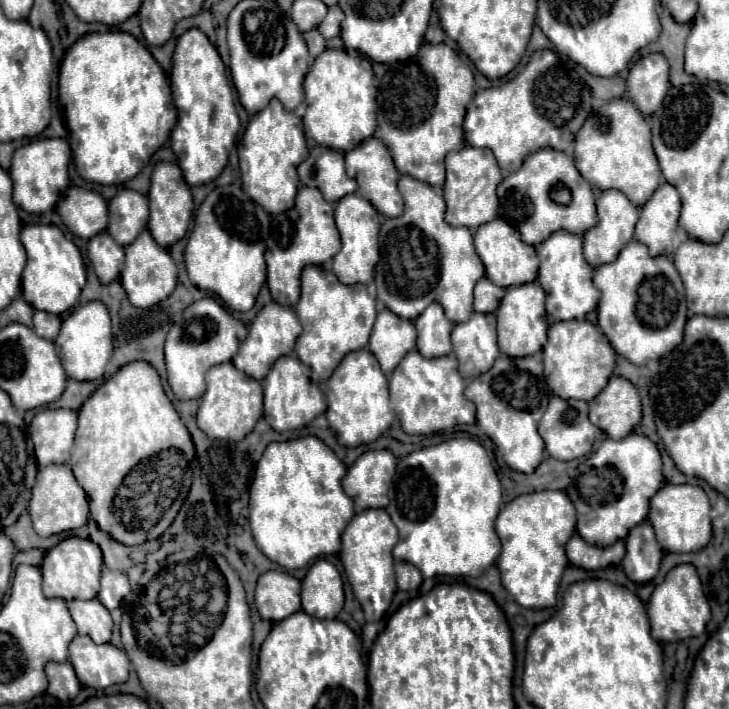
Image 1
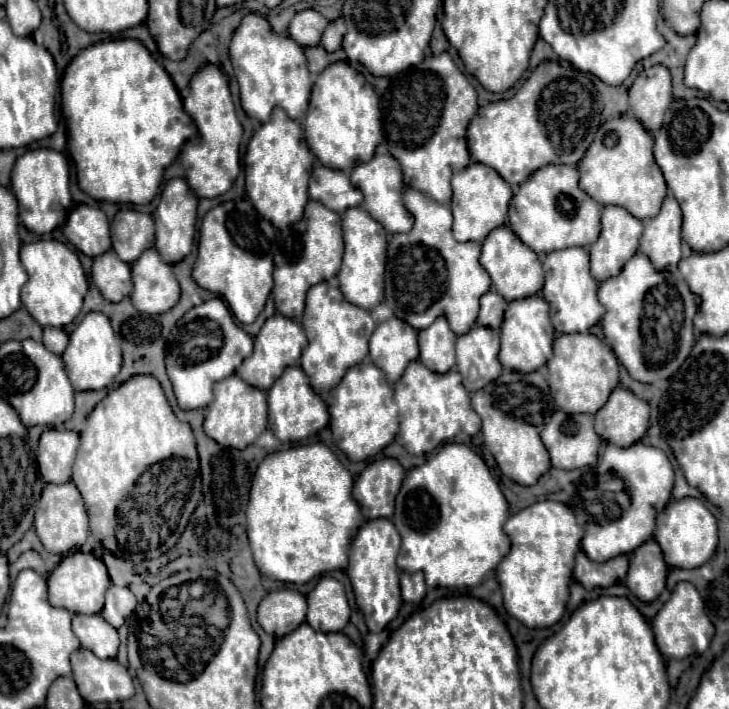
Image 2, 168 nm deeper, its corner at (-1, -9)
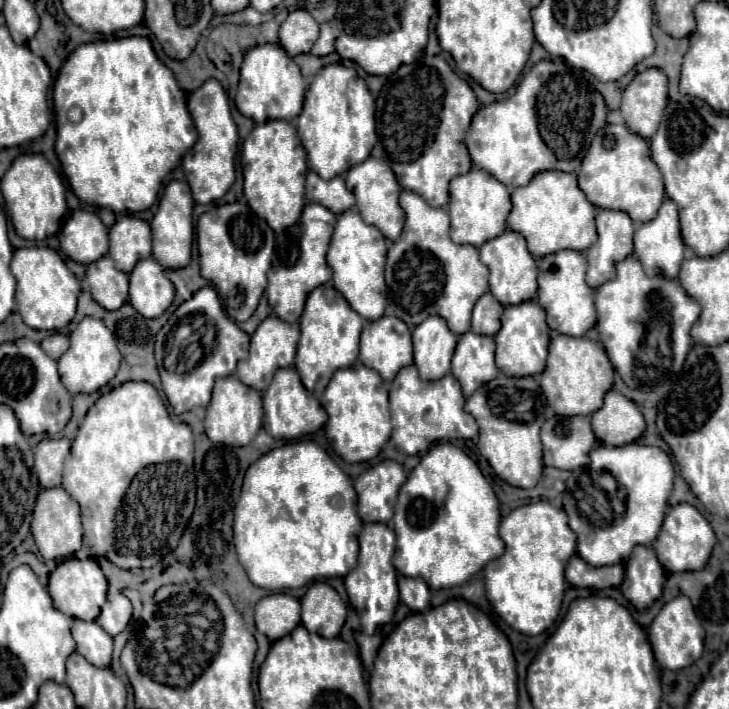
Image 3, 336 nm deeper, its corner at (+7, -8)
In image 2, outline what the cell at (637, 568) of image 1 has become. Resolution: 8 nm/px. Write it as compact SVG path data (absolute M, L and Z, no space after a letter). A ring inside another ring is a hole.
M645 541L629 555L629 561L629 573L625 579L627 589L641 601L657 599L665 587L665 577L669 571L657 541Z

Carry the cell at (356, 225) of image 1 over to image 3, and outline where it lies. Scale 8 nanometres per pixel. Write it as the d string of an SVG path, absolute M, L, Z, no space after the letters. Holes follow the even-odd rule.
M355 208L339 214L331 246L327 252L327 264L333 270L335 288L349 300L351 308L359 312L365 320L377 320L385 312L387 304L387 284L383 276L385 258L387 258L387 238L377 228L365 224Z

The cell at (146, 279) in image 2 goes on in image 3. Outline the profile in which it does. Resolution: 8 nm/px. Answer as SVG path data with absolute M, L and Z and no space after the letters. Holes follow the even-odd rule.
M141 260L129 274L129 302L145 318L159 318L173 302L175 288L157 260Z

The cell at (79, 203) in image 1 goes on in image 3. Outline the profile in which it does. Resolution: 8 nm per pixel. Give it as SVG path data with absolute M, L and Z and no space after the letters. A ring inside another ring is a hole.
M75 210L69 214L59 238L63 254L85 266L105 256L109 246L107 226L97 214L85 210Z

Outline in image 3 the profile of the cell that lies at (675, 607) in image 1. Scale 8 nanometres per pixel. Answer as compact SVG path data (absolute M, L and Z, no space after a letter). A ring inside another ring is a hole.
M677 596L671 602L667 602L661 612L655 616L651 626L647 628L649 642L653 646L655 662L661 670L681 670L691 666L695 660L701 658L703 654L703 640L705 640L705 630L701 628L699 618L695 616L695 610L689 602L687 596Z

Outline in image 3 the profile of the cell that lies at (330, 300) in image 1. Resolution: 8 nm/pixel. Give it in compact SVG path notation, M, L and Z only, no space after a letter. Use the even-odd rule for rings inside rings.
M333 286L315 288L309 294L305 312L301 316L301 338L295 356L295 368L305 388L319 394L335 370L349 368L359 356L359 334L363 330L363 318L349 306L349 302L333 290Z

